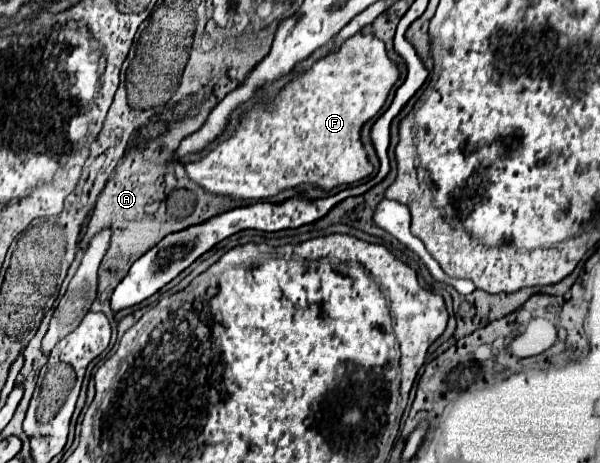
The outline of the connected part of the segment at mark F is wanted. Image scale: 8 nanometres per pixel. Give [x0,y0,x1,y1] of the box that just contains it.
[184,33,398,201]

